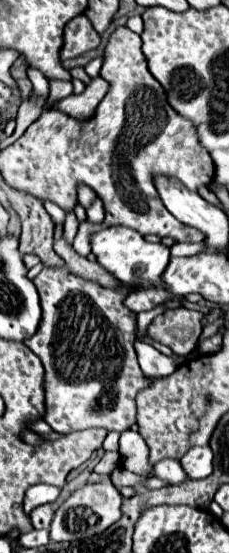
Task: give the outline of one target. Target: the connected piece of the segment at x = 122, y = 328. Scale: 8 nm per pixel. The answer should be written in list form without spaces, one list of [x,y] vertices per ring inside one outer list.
[[[45,267],[33,283],[41,295],[43,317],[35,337],[23,343],[41,359],[45,369],[43,421],[61,435],[91,427],[119,433],[131,429],[137,415],[135,395],[148,387],[153,378],[143,375],[137,363],[133,349],[133,317],[129,317],[129,313],[149,311],[165,303],[169,291],[139,289],[135,297],[127,297],[139,285],[121,283],[117,289],[105,289],[65,267]]]

